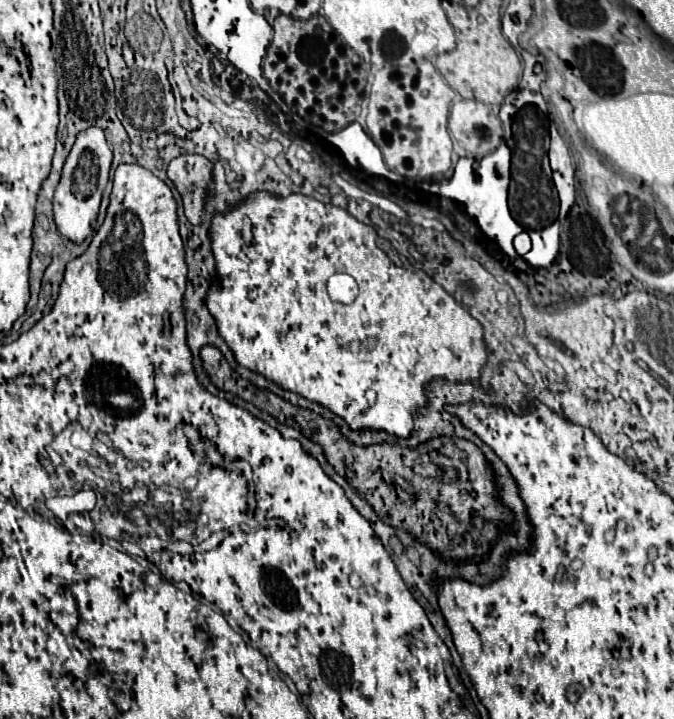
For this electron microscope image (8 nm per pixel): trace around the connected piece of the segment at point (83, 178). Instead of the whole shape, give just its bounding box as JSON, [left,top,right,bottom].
[53,128,113,244]

